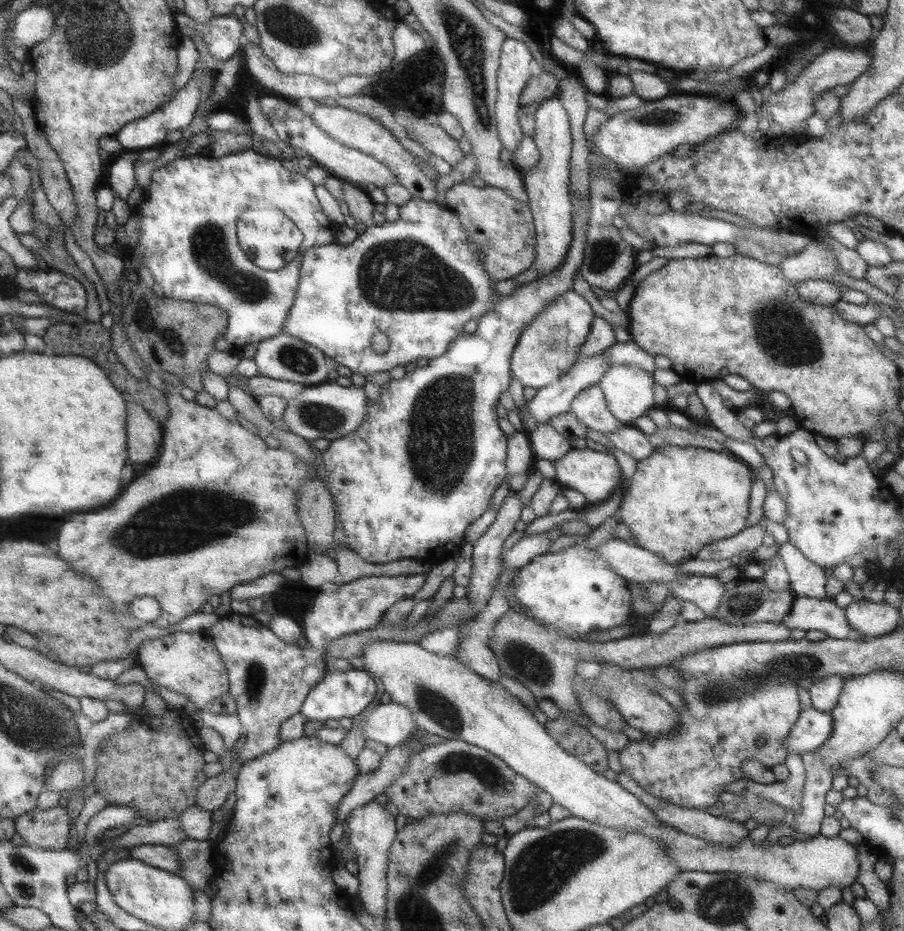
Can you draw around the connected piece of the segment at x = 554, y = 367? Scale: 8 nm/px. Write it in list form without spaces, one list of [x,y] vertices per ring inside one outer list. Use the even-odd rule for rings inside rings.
[[[573,288],[568,292],[561,294],[552,304],[549,304],[540,316],[537,316],[528,327],[524,328],[518,343],[514,348],[514,353],[511,357],[511,374],[512,377],[520,382],[524,387],[540,390],[544,386],[558,381],[562,374],[566,374],[572,366],[578,361],[580,356],[580,348],[586,342],[590,330],[592,330],[592,322],[596,317],[590,307],[590,303],[580,294],[576,293]]]

